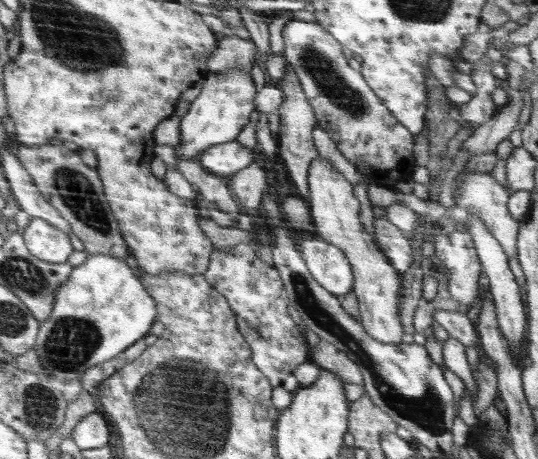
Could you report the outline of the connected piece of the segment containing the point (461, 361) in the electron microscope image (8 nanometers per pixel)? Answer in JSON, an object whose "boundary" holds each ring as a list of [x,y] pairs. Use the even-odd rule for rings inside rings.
{"boundary":[[[450,336],[442,345],[442,357],[444,366],[461,379],[475,401],[478,393],[478,384],[472,377],[472,371],[469,368],[469,363],[467,363],[464,344]]]}

